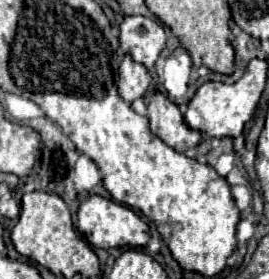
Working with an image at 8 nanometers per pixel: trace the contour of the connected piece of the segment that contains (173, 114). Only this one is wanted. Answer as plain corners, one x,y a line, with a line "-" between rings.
155,92
147,104
147,118
151,132
177,152
187,152
201,142
201,134
183,122
179,108
161,92

